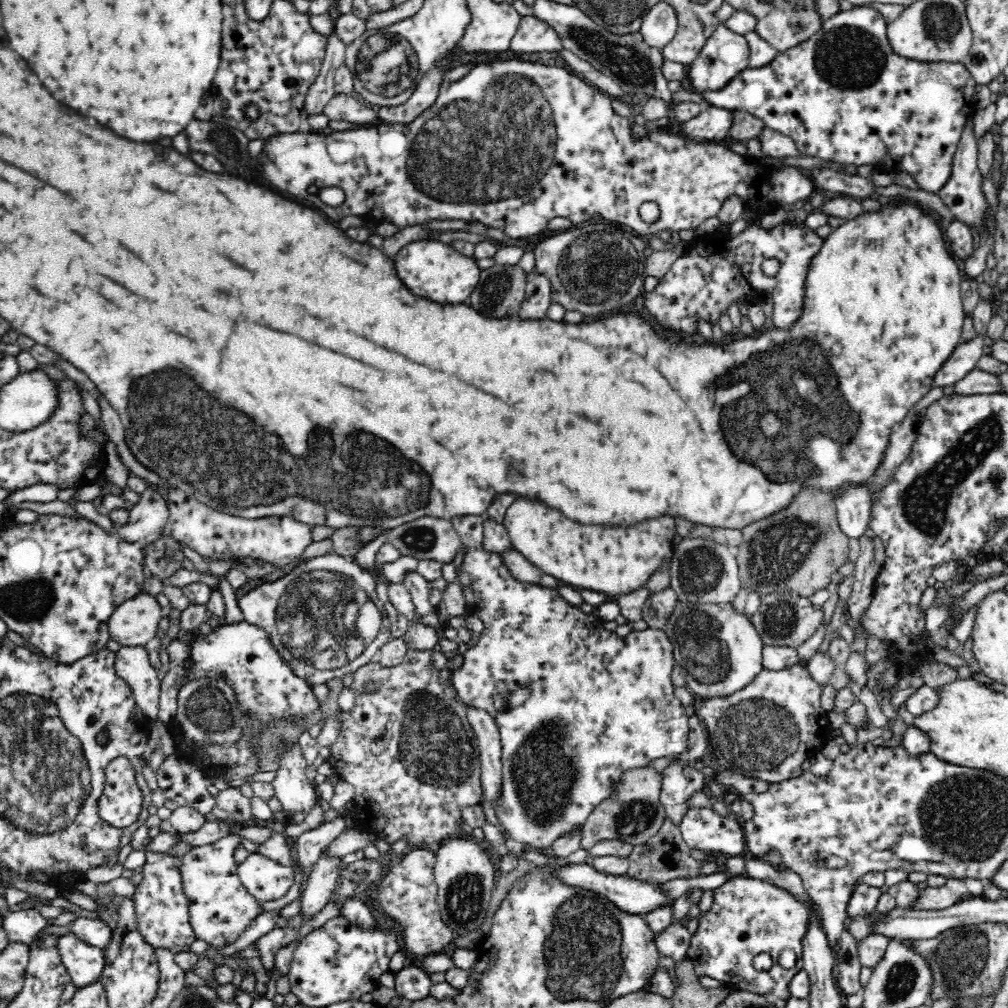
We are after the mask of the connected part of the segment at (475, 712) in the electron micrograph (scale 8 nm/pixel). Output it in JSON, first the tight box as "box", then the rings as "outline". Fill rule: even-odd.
{"box":[467,706,502,802],"outline":[[[467,706],[467,718],[474,730],[480,752],[481,787],[488,802],[496,802],[502,790],[501,740],[494,718],[488,712]]]}

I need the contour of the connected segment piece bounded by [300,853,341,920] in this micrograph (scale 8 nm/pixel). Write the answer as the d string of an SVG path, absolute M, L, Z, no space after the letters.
M322 853L312 866L300 899L300 912L307 916L306 920L318 914L334 894L340 876L340 859Z

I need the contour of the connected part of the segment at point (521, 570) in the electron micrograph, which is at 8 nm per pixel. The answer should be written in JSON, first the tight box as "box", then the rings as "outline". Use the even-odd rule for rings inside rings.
{"box":[501,546,561,589],"outline":[[[513,546],[502,552],[501,557],[516,580],[542,585],[542,587],[552,587],[554,589],[558,589],[561,585],[553,576],[546,574],[542,569],[534,566],[534,564]]]}

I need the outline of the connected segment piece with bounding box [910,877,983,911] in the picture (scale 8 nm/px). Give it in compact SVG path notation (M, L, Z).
M966 877L965 879L946 879L941 887L927 887L920 890L916 902L910 906L914 910L942 910L958 903L963 894L971 893L975 896L982 895L981 884L976 884L974 880Z

